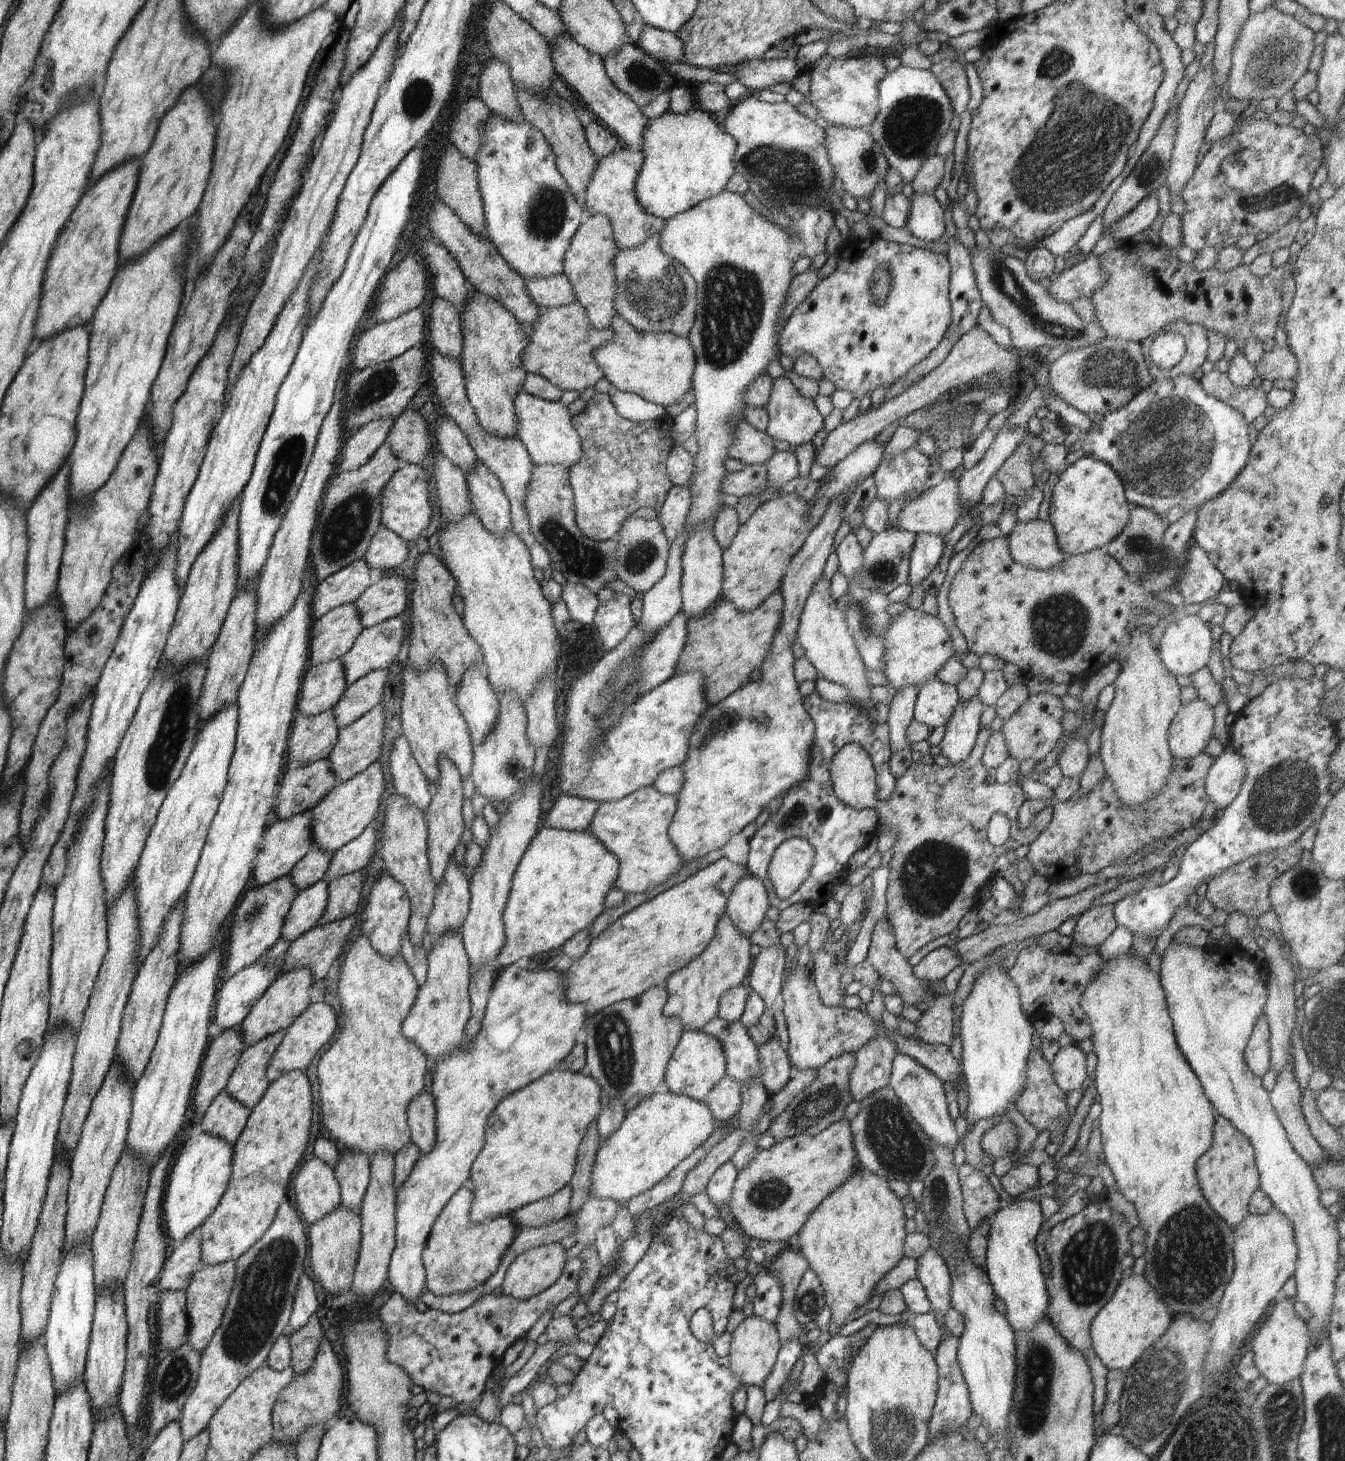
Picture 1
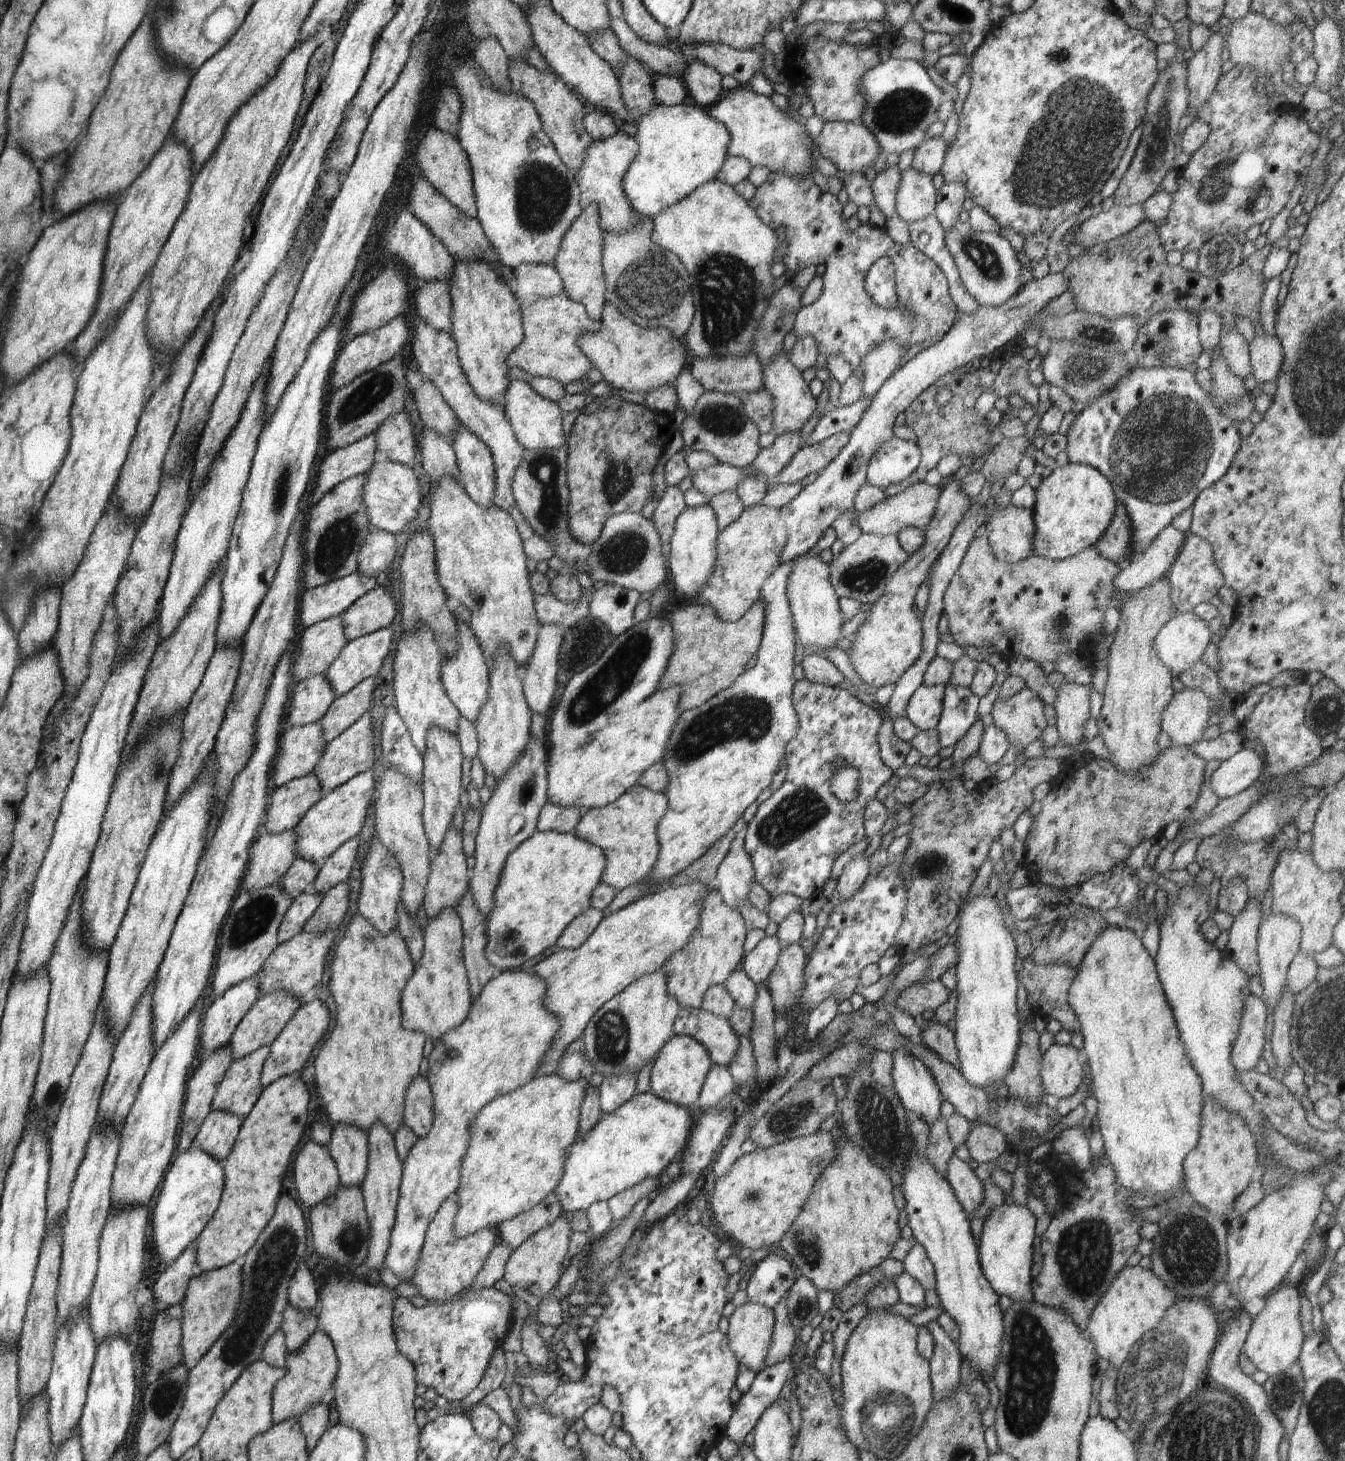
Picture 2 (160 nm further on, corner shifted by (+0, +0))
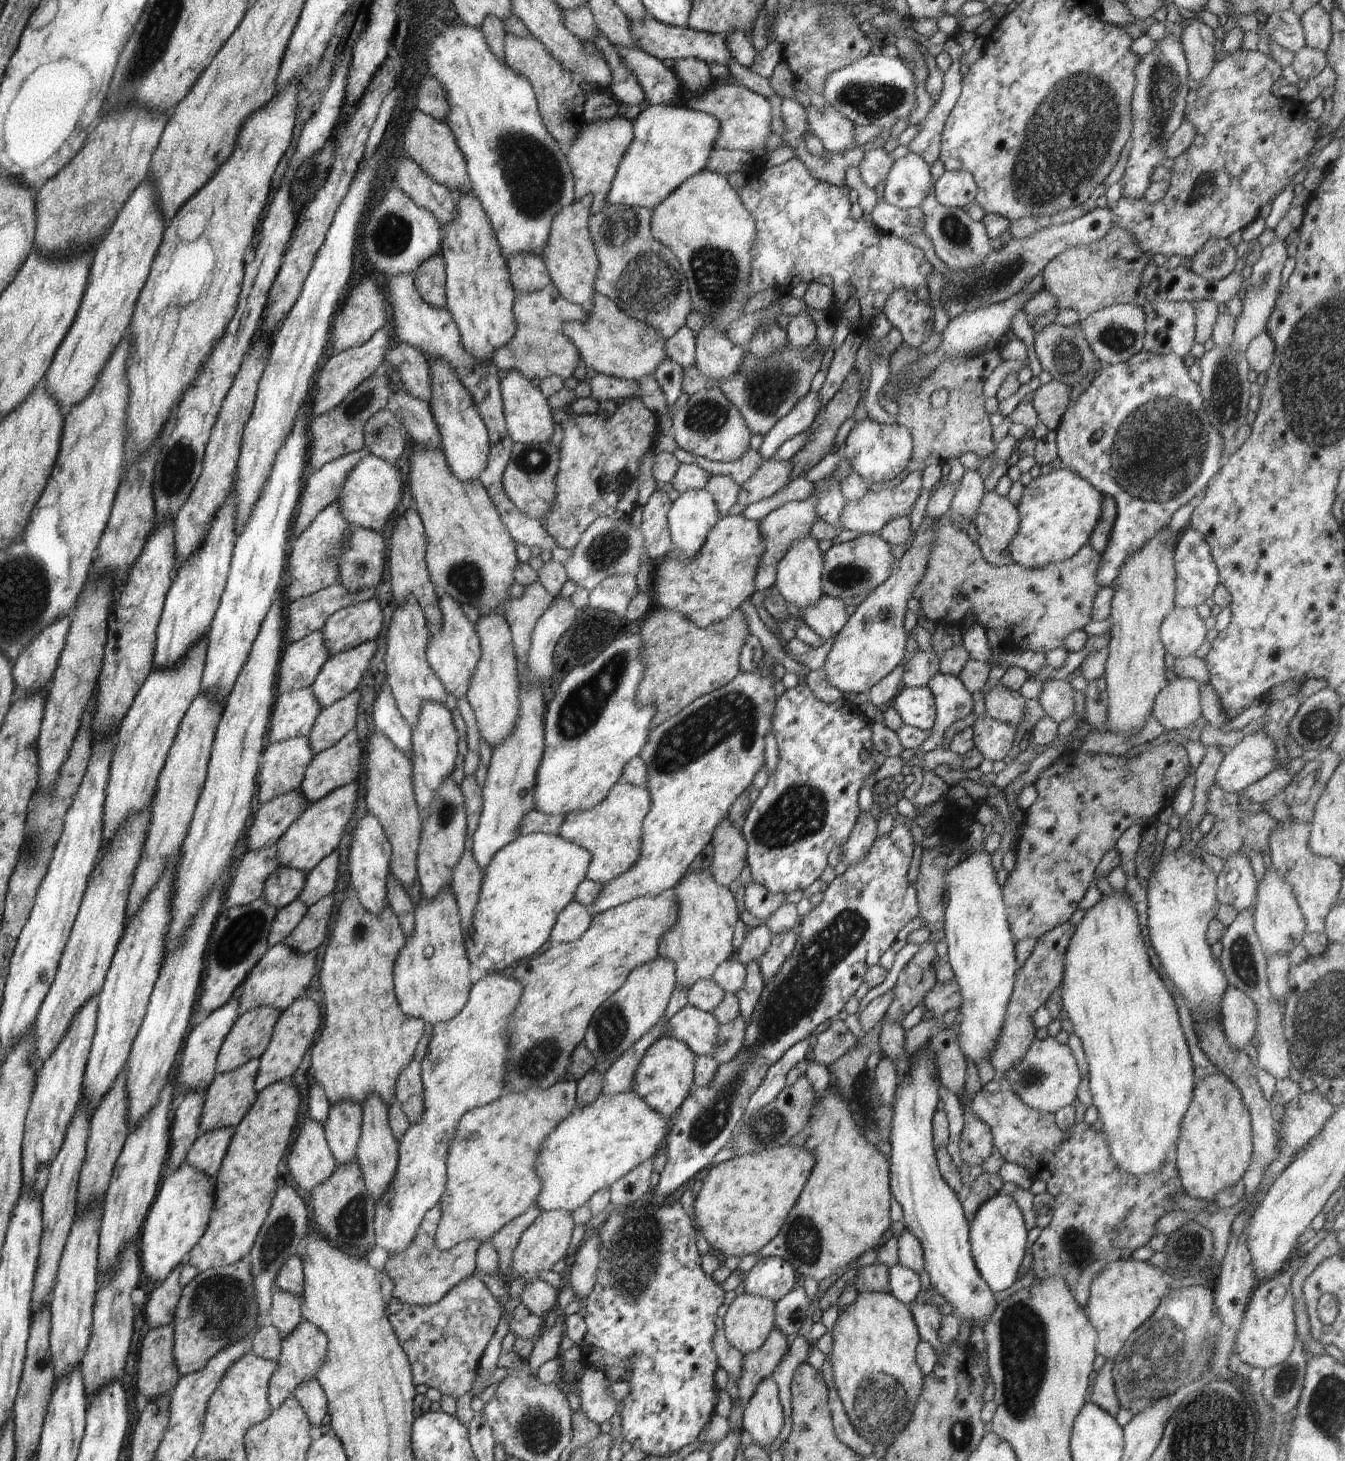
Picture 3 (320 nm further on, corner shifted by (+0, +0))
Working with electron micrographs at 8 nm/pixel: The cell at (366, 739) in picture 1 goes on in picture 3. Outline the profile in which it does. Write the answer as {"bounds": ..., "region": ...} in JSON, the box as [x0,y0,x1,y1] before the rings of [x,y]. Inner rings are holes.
{"bounds":[299,728,364,803],"region":[[[354,728],[348,731],[348,734],[344,738],[341,738],[334,746],[315,754],[312,762],[307,766],[304,780],[301,782],[299,788],[305,799],[309,803],[315,803],[336,789],[356,782],[359,778],[358,771],[360,770],[360,764],[364,761],[362,751],[363,746]]]}

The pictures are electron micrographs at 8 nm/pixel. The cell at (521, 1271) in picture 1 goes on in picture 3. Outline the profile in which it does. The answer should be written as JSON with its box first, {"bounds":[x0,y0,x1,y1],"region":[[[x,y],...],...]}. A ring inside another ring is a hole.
{"bounds":[508,1211,574,1283],"region":[[[542,1211],[539,1217],[531,1225],[529,1224],[528,1228],[521,1234],[518,1244],[513,1250],[511,1274],[508,1281],[522,1276],[526,1283],[529,1283],[538,1279],[538,1273],[542,1270],[552,1270],[558,1260],[568,1259],[568,1248],[571,1246],[570,1239],[574,1226],[570,1211]]]}

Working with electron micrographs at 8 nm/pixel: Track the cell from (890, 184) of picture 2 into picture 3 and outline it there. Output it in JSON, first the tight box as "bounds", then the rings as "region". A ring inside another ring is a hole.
{"bounds":[856,147,893,189],"region":[[[873,147],[865,150],[856,168],[860,171],[863,183],[874,189],[879,182],[885,181],[893,162],[882,147]]]}

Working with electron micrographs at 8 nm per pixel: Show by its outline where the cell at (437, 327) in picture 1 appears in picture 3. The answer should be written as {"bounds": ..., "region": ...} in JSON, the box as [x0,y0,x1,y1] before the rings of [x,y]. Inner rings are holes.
{"bounds":[413,253,446,309],"region":[[[441,253],[424,259],[413,272],[418,294],[434,308],[446,309],[445,264]]]}

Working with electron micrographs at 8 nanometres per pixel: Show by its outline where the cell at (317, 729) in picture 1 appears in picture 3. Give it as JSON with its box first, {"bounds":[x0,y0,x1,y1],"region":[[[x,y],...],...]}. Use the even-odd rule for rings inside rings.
{"bounds":[255,737,313,805],"region":[[[307,737],[288,739],[274,744],[267,743],[261,754],[259,776],[256,777],[255,804],[261,805],[287,792],[298,790],[313,756]]]}

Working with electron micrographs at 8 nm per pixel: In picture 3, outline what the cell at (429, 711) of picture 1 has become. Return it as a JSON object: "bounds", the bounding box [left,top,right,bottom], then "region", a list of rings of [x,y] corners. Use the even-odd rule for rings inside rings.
{"bounds":[386,595,448,729],"region":[[[408,595],[403,602],[396,603],[388,632],[386,634],[386,665],[387,683],[391,688],[398,710],[413,729],[418,722],[422,701],[436,701],[448,704],[447,690],[428,664],[426,649],[430,636],[428,624],[416,597]]]}

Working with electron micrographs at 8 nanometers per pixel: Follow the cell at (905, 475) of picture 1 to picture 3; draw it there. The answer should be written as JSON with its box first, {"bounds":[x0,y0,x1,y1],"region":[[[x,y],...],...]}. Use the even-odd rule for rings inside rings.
{"bounds":[842,417,913,484],"region":[[[870,417],[856,421],[842,447],[846,459],[864,480],[883,484],[906,470],[913,451],[910,431],[898,423],[879,423]]]}

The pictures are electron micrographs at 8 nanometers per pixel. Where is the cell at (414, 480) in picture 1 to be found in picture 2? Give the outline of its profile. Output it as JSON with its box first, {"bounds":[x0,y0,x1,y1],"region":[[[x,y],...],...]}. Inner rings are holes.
{"bounds":[362,461,422,536],"region":[[[394,461],[375,462],[367,472],[362,497],[370,524],[397,536],[414,520],[422,497],[412,466]]]}

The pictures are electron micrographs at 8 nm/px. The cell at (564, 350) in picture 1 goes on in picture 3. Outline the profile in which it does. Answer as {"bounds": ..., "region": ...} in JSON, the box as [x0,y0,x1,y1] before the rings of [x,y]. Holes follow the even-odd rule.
{"bounds":[491,283,588,380],"region":[[[550,283],[543,289],[517,293],[513,302],[515,335],[499,349],[493,350],[491,362],[498,370],[517,370],[527,379],[545,379],[558,375],[562,380],[570,377],[581,356],[572,341],[562,330],[563,322],[586,322],[588,314],[576,303],[568,302],[559,290]]]}

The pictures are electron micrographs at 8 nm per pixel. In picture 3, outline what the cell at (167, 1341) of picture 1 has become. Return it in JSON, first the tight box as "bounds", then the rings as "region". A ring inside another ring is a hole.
{"bounds":[136,1324,181,1400],"region":[[[173,1324],[148,1332],[142,1340],[136,1384],[148,1400],[170,1394],[181,1377],[173,1357],[173,1340]]]}

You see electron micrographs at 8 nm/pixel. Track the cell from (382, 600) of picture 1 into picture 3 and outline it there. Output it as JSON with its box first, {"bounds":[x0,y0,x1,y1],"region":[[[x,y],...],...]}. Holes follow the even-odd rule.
{"bounds":[321,598,383,656],"region":[[[371,598],[328,617],[321,633],[330,656],[374,641],[382,630],[382,609],[383,603]]]}

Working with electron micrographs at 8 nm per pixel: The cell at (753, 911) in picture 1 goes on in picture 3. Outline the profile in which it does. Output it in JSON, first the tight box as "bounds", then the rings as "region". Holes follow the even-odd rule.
{"bounds":[710,816,747,887],"region":[[[728,816],[715,826],[712,831],[711,842],[714,846],[714,854],[711,862],[710,872],[713,879],[722,886],[729,887],[731,882],[739,880],[740,872],[747,865],[747,842],[742,833],[737,829]]]}

